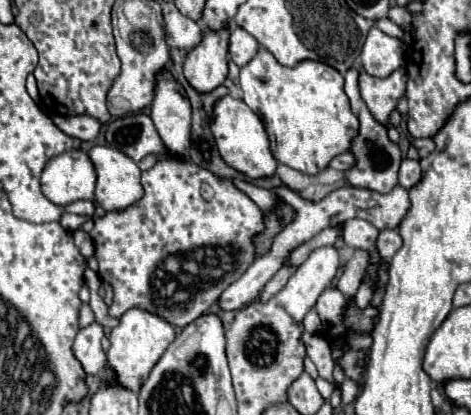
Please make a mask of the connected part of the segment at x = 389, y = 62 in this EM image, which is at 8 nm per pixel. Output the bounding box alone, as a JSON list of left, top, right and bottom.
[361,28,407,78]

